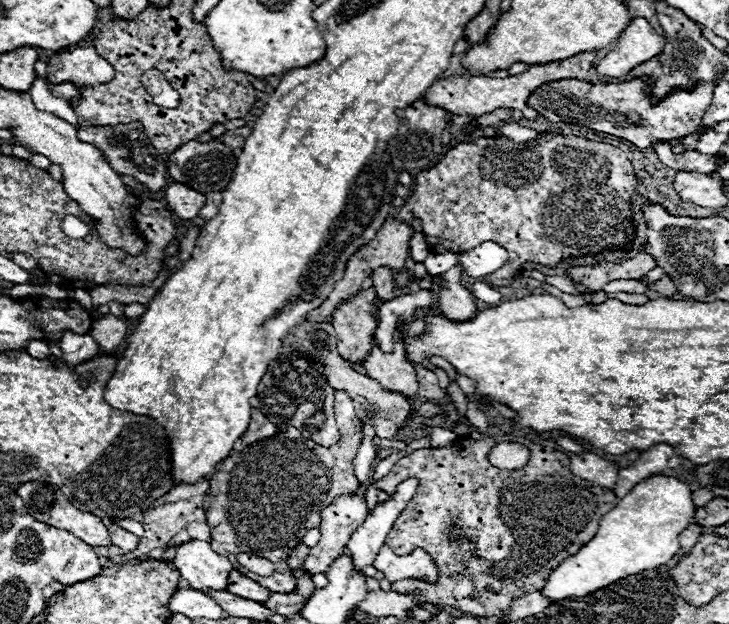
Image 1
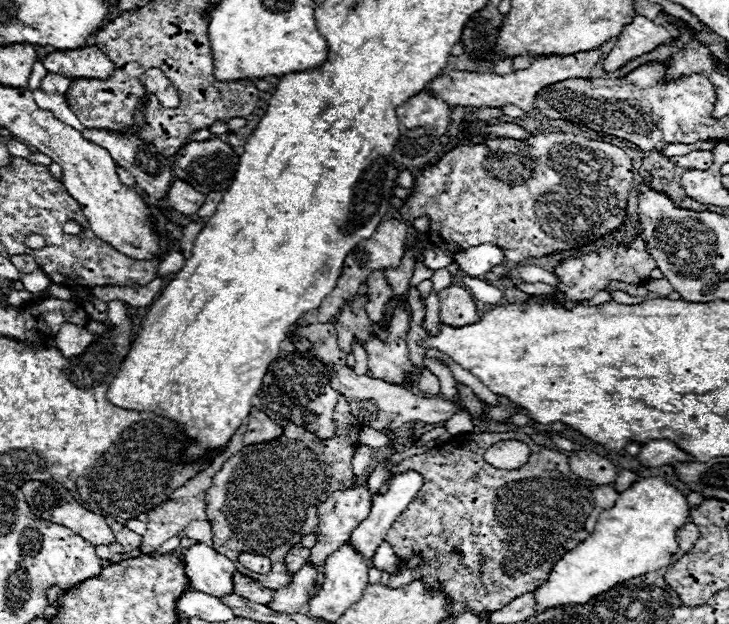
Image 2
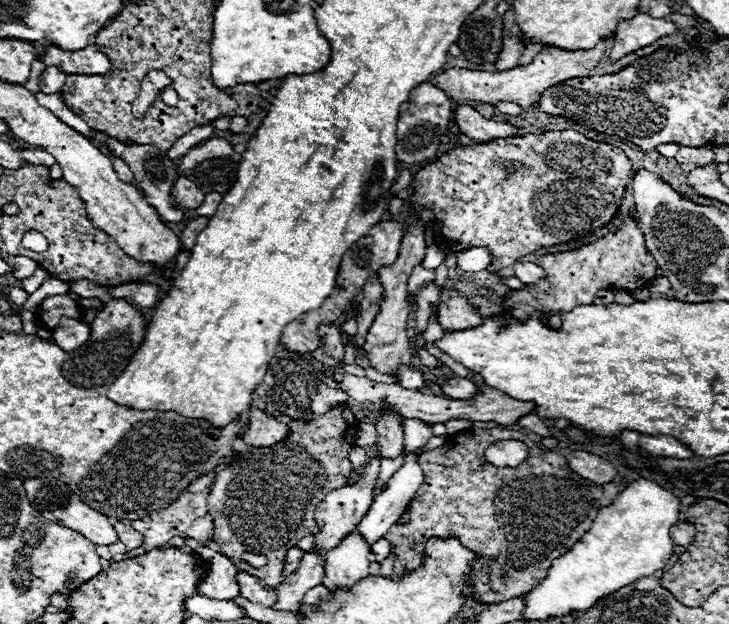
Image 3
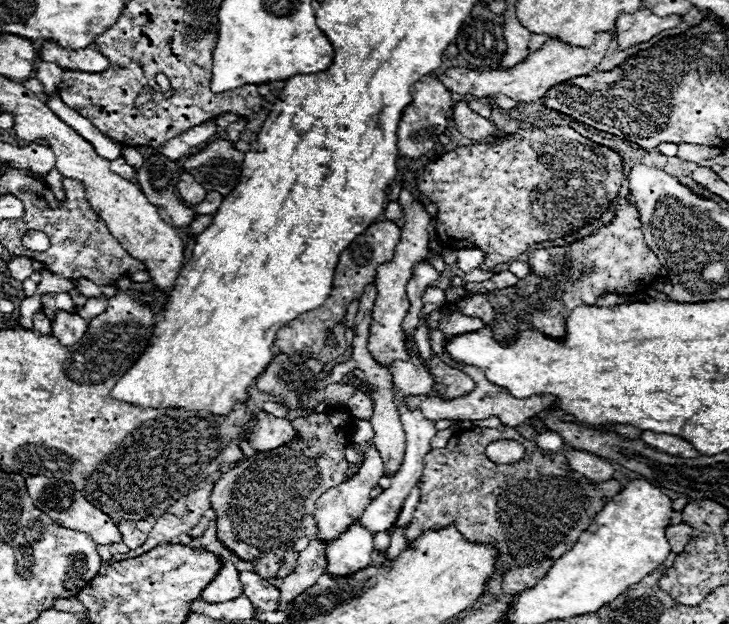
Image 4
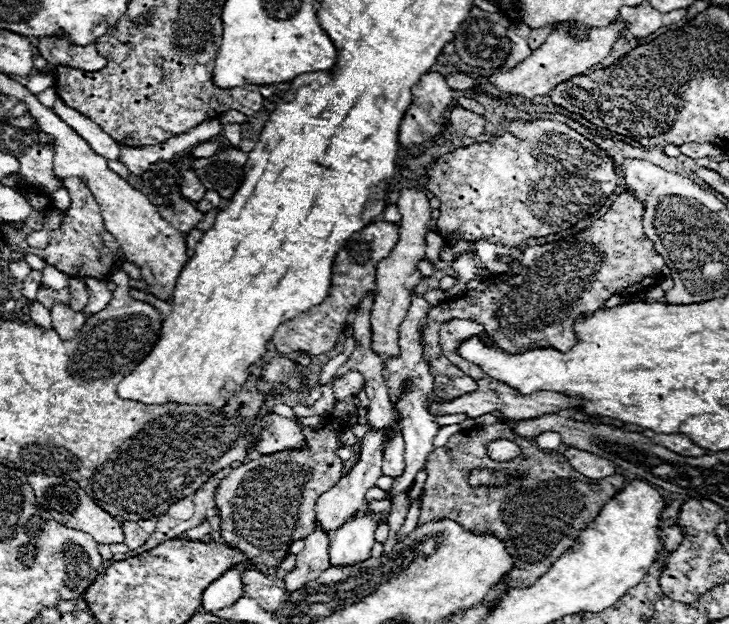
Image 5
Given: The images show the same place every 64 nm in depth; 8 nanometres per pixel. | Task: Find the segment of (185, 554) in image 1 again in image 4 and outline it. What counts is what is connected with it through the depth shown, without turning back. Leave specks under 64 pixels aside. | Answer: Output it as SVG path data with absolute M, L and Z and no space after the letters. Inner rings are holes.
M222 560L220 574L204 588L200 598L204 598L204 602L228 602L238 596L242 596L242 584L238 578L238 570L234 568L232 562Z

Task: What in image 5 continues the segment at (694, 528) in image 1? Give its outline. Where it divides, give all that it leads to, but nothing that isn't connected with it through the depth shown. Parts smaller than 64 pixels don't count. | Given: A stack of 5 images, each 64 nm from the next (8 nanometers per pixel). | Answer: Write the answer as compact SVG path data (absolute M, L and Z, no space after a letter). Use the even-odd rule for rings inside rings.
M678 526L660 528L660 540L664 540L664 554L668 554L682 542L682 530Z

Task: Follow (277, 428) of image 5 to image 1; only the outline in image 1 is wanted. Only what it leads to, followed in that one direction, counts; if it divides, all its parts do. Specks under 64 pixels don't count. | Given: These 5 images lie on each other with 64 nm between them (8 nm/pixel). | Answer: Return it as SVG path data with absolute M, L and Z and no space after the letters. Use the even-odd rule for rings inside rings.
M258 408L252 410L252 418L250 418L250 426L242 436L244 444L252 444L256 440L264 440L264 438L272 438L274 434L278 434L278 426L272 424Z

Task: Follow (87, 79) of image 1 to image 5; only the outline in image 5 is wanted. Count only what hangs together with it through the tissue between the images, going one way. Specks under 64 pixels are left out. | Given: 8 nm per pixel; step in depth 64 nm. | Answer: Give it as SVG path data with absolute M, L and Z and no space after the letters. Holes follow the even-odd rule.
M64 36L40 38L38 50L50 64L56 64L56 66L60 64L60 66L86 70L86 72L98 72L106 66L106 60L96 52L94 44L76 46Z

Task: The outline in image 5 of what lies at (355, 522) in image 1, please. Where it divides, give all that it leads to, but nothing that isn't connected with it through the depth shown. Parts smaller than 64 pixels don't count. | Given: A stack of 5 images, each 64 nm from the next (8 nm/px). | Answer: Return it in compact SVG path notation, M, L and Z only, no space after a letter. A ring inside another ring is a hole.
M368 430L366 436L360 440L360 452L358 452L358 460L352 466L352 470L340 478L340 482L336 486L332 486L332 490L324 492L318 502L316 502L316 520L320 522L320 526L326 532L334 532L338 526L342 526L344 522L348 522L352 518L352 514L356 514L358 510L364 510L364 496L366 492L376 486L376 480L382 476L382 456L384 456L384 442L394 438L394 430Z

